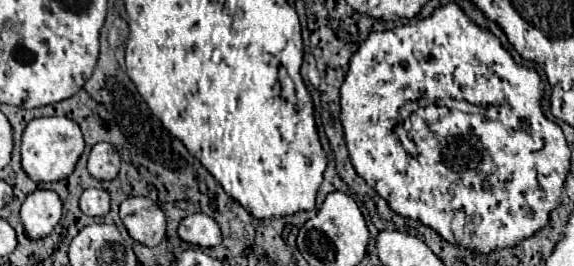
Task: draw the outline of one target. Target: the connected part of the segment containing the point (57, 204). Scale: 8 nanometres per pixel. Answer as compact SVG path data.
M35 190L33 194L29 194L19 212L25 236L31 240L41 240L49 236L61 218L61 210L63 204L55 192Z

